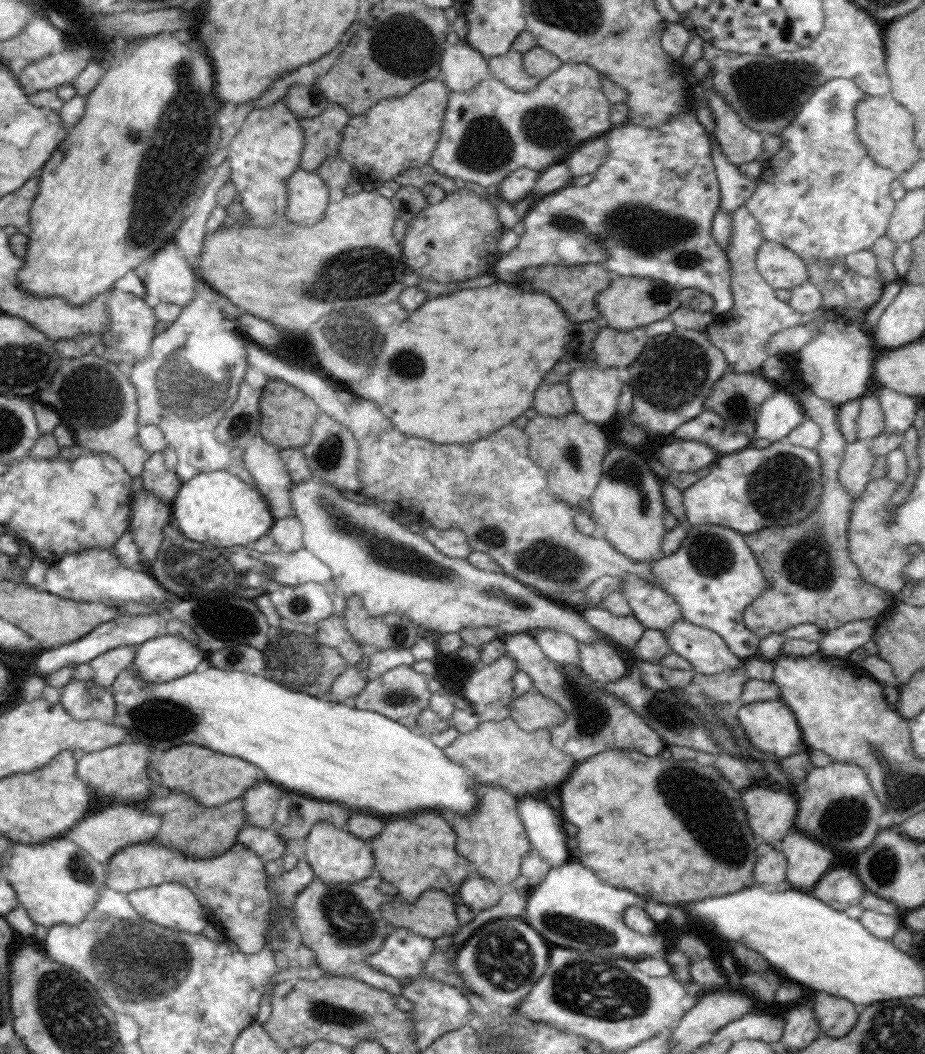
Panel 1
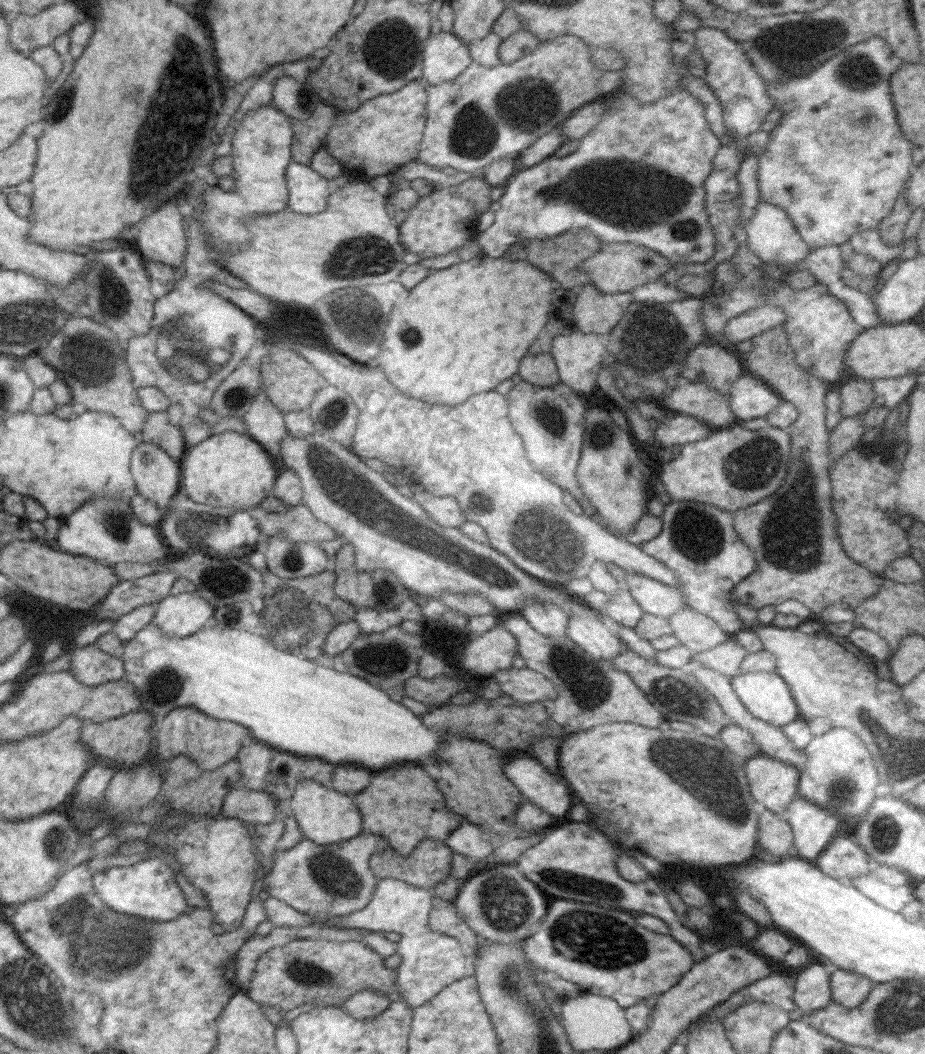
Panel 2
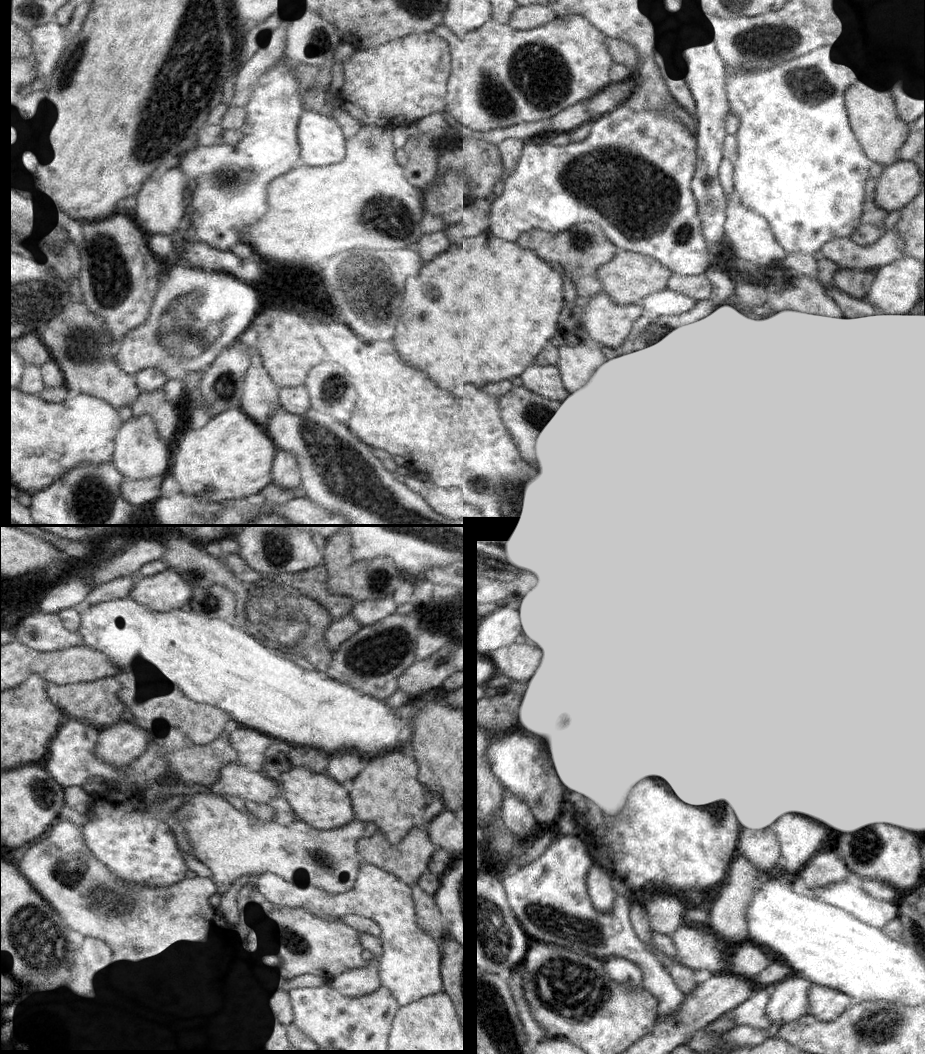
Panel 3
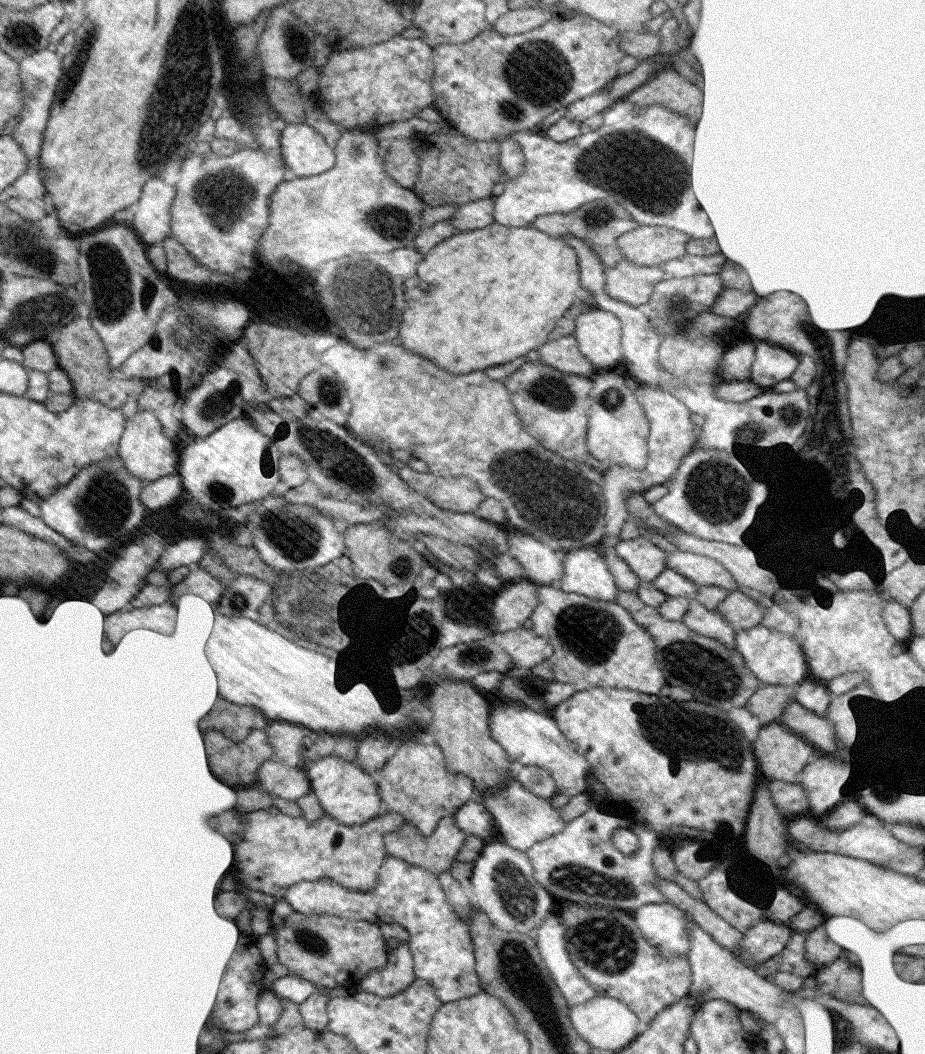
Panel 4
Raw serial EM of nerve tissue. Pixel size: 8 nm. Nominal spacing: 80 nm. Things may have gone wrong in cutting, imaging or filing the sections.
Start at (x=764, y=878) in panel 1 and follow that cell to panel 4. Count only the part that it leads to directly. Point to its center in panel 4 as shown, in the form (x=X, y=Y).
(x=792, y=798)

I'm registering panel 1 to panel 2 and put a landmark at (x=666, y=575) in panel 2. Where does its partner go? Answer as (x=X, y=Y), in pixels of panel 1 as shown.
(x=676, y=591)

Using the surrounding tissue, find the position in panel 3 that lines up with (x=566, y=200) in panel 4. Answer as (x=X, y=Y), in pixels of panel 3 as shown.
(x=559, y=215)

